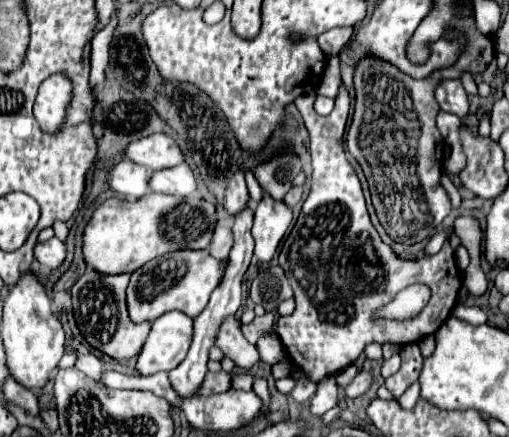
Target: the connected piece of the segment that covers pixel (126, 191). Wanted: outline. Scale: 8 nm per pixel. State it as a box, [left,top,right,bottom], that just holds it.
[107,160,149,198]

